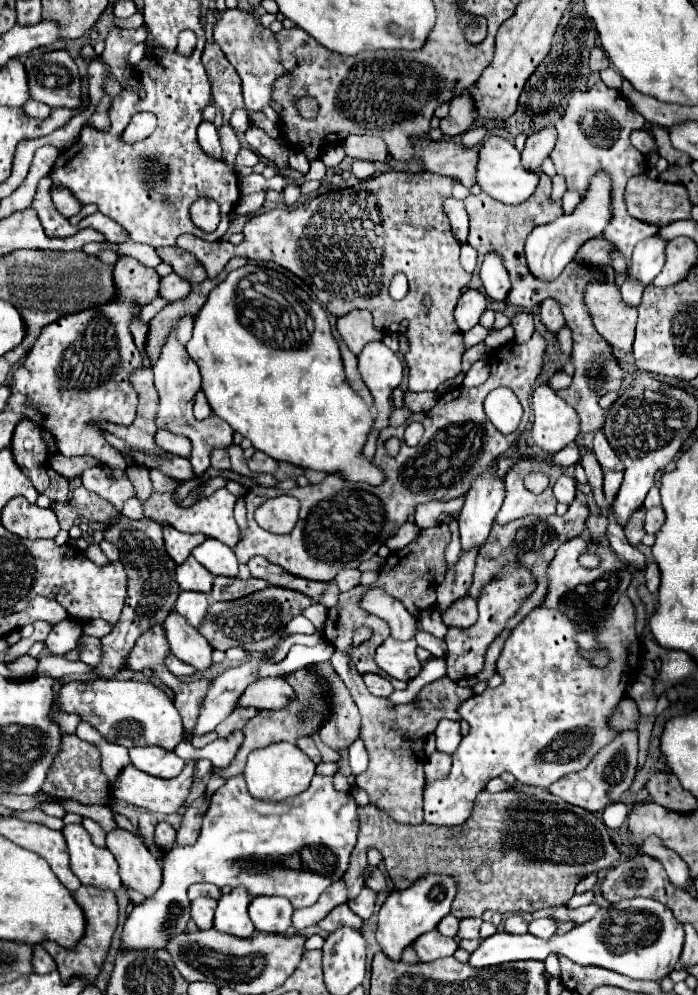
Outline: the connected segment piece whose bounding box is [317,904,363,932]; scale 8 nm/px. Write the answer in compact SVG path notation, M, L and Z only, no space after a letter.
M339 904L337 908L333 908L333 912L329 912L329 916L325 916L325 920L317 922L317 926L325 932L333 932L339 926L353 926L353 928L361 928L363 920L359 916L355 916L347 904Z

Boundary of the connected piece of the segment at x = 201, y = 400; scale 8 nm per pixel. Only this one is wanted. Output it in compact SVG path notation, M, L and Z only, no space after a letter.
M197 392L197 396L195 396L195 416L197 416L197 418L207 418L207 416L211 416L209 402L207 402L207 398L205 398L203 392Z

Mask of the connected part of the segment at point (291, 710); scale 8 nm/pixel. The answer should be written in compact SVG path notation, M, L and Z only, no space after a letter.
M301 668L293 674L287 674L285 678L295 688L297 698L289 706L285 706L283 710L261 710L253 720L247 722L247 726L243 728L245 740L237 752L237 756L241 756L241 760L245 760L251 750L265 748L265 746L281 742L281 740L295 742L299 736L309 736L311 732L319 730L319 726L323 724L323 720L327 716L327 704L325 704L325 690L319 684L319 680L313 674L309 674L305 668Z

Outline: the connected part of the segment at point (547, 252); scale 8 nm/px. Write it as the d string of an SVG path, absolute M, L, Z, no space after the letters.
M597 174L591 180L587 198L581 200L581 204L573 210L573 214L559 216L555 222L533 228L533 232L527 236L527 242L525 242L525 258L527 258L527 266L533 272L533 276L537 276L539 280L546 282L554 280L563 272L563 268L573 260L573 256L577 254L579 246L585 240L601 236L603 228L607 226L607 222L611 218L609 190L611 190L609 176Z

